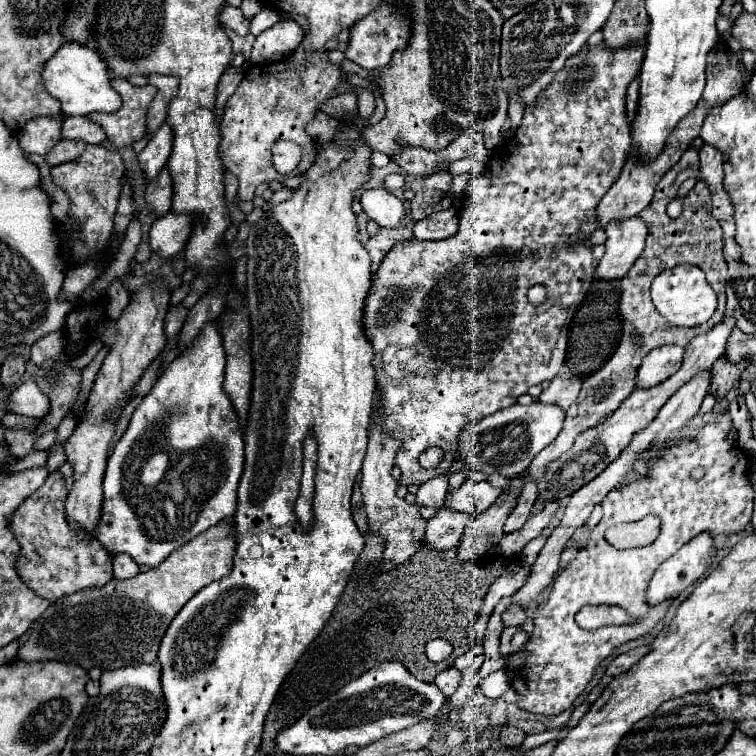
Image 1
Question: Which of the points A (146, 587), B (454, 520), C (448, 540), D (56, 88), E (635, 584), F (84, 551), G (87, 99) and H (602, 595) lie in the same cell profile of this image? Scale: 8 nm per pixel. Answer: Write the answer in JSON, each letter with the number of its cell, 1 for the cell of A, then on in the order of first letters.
{"A":1,"B":2,"C":2,"D":3,"E":4,"F":5,"G":3,"H":4}

